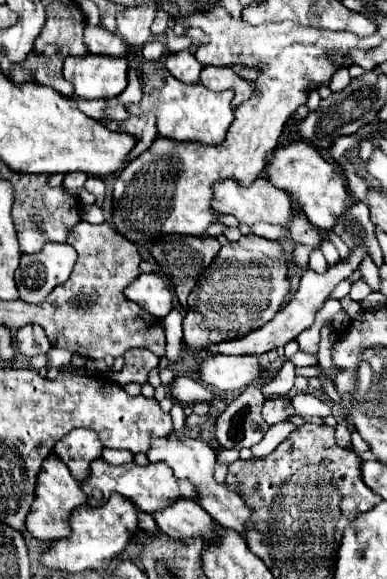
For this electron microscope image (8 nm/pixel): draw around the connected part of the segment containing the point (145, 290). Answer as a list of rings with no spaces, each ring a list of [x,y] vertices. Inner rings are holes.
[[[141,273],[129,287],[123,291],[127,299],[139,303],[151,315],[163,319],[173,309],[173,291],[169,283],[157,273]]]

